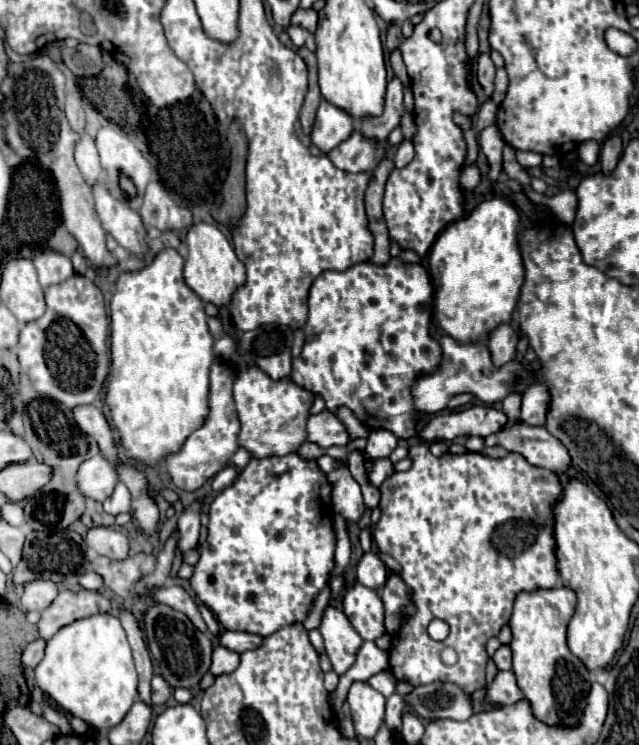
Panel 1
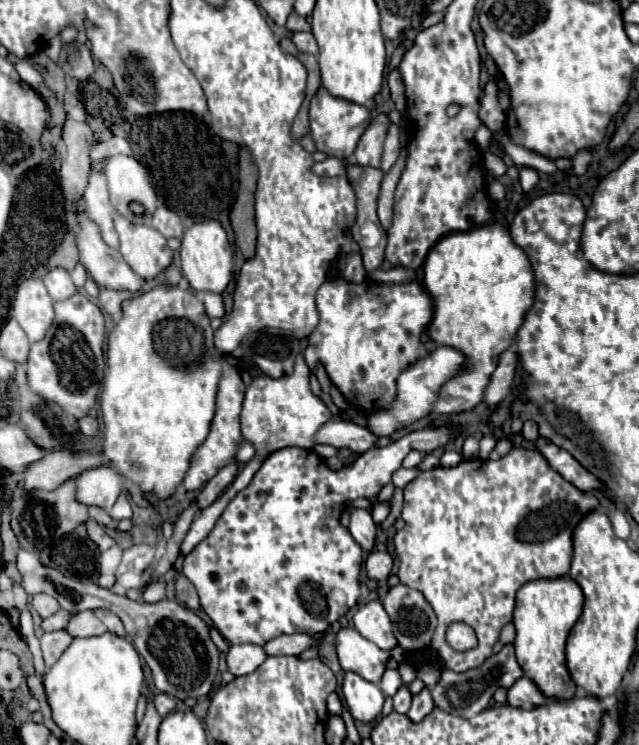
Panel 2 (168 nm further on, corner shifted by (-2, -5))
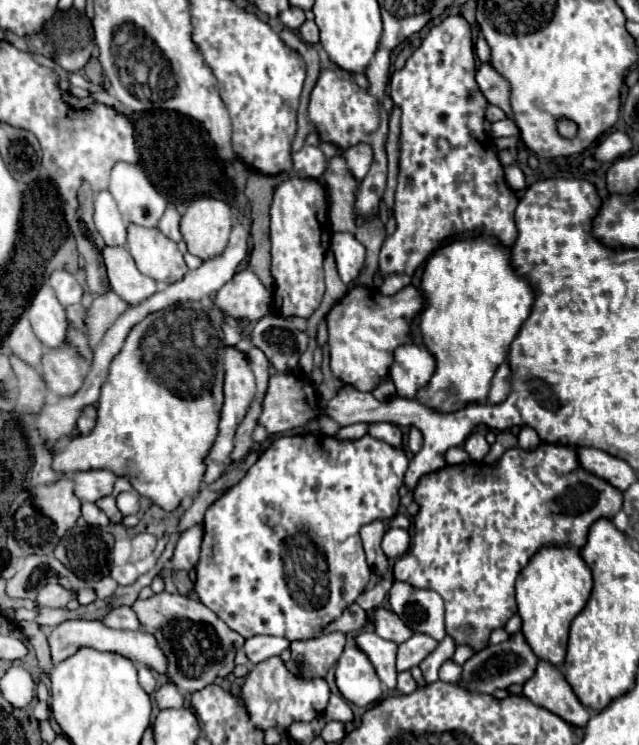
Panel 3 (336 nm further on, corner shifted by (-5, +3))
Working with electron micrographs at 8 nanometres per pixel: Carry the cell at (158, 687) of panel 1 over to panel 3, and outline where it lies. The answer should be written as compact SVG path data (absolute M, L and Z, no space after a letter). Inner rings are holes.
M170 680L154 692L154 698L156 698L158 708L182 708L184 706L184 694Z

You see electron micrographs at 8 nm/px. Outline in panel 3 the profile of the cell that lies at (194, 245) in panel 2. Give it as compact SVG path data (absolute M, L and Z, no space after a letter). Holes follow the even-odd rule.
M206 196L192 200L180 220L180 232L188 244L188 252L202 260L224 250L228 226L232 226L230 206L224 200Z

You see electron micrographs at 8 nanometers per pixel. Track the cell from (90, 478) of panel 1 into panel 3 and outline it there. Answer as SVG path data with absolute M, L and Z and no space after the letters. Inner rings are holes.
M88 470L88 472L74 472L72 480L76 484L74 494L80 498L80 502L96 502L112 494L116 476L110 470Z

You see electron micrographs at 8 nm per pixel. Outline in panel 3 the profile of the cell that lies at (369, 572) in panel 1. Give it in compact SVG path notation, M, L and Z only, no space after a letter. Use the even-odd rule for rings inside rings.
M388 528L382 540L382 550L386 552L388 558L398 558L402 556L410 546L410 534L404 528Z

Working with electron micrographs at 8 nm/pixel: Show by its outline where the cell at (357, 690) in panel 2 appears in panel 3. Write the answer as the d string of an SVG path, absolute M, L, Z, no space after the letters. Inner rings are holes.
M348 644L336 662L336 686L356 706L368 706L382 698L382 682L372 662L354 644Z

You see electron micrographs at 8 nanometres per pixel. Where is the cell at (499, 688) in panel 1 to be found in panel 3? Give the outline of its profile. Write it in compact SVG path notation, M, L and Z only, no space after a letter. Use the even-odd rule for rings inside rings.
M540 660L536 674L524 684L524 696L538 706L554 712L574 728L586 728L590 712L580 704L570 684L566 682L562 668Z

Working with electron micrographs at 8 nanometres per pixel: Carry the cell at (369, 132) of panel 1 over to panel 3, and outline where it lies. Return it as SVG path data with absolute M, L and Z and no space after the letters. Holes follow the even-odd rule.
M358 144L358 146L352 146L348 150L342 152L344 160L346 160L346 166L348 166L348 172L356 178L356 180L362 180L368 170L370 170L370 164L372 164L372 148L368 144Z

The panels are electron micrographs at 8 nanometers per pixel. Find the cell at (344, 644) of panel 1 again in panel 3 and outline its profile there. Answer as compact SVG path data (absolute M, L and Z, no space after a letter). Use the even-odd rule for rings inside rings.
M362 632L356 638L356 644L368 654L370 662L374 664L380 680L388 690L396 688L396 642L384 640L374 632Z

